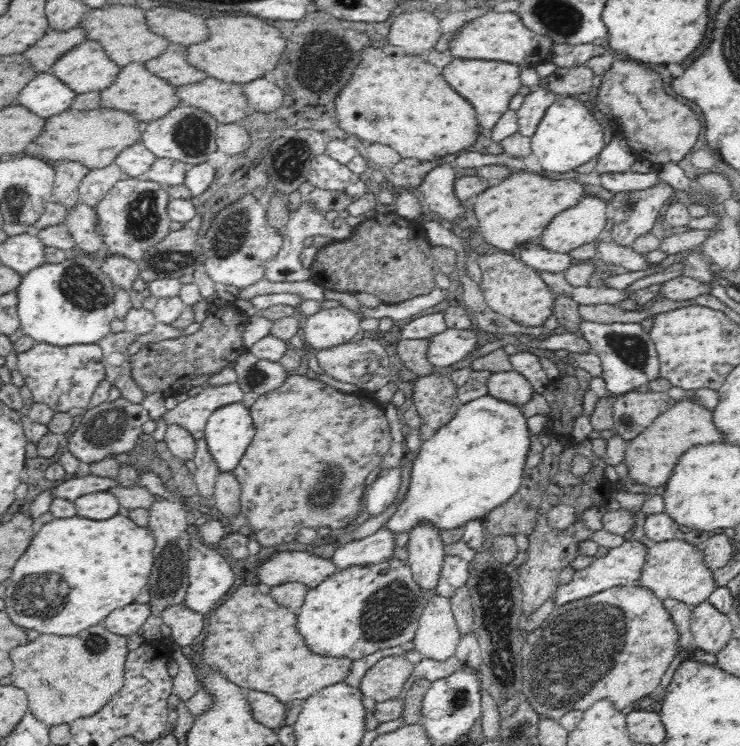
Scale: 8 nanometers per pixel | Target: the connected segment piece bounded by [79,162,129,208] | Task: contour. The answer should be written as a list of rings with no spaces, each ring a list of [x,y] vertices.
[[[115,162],[104,168],[89,169],[79,186],[80,200],[95,208],[119,180],[128,178]]]

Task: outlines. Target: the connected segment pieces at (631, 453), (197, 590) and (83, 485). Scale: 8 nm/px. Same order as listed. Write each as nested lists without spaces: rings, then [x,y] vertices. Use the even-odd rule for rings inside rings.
[[[682,399],[675,406],[660,414],[634,439],[627,441],[623,462],[627,467],[627,483],[633,490],[657,488],[666,484],[676,462],[694,446],[720,443],[723,435],[713,424],[713,412]]]
[[[195,523],[188,525],[188,590],[186,591],[184,605],[189,609],[198,611],[203,615],[216,606],[216,602],[232,588],[234,584],[234,572],[226,558],[220,555],[218,551],[208,548],[207,544],[202,542],[198,533],[198,525]]]
[[[92,474],[86,475],[85,477],[74,475],[59,482],[58,486],[52,489],[52,499],[62,498],[75,502],[82,495],[106,491],[108,488],[112,488],[112,486],[118,484],[118,479],[99,477]]]

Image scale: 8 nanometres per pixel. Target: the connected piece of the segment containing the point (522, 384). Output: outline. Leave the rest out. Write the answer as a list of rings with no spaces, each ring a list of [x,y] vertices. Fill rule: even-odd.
[[[518,371],[491,374],[487,383],[488,396],[508,402],[513,406],[526,404],[535,390],[533,379],[521,376]]]

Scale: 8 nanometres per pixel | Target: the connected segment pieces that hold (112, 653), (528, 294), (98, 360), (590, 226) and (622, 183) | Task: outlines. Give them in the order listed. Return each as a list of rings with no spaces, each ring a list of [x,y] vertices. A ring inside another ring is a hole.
[[[103,624],[83,630],[76,636],[43,634],[24,646],[10,652],[13,671],[11,685],[24,690],[28,699],[28,712],[47,727],[71,724],[77,718],[96,714],[124,686],[128,646],[126,637],[112,634]]]
[[[492,250],[487,255],[478,256],[476,260],[482,270],[481,290],[486,304],[511,321],[522,326],[542,327],[550,316],[554,316],[555,293],[543,281],[538,271],[526,265],[515,253]]]
[[[36,343],[30,350],[16,355],[17,370],[34,395],[34,401],[44,404],[54,413],[71,413],[74,408],[88,410],[96,388],[106,379],[103,352],[98,343],[63,347]]]
[[[584,196],[580,202],[557,214],[537,240],[538,247],[554,253],[566,253],[605,234],[606,201]]]
[[[656,169],[647,173],[634,173],[632,171],[623,173],[606,173],[600,175],[602,186],[612,193],[620,192],[642,192],[652,190],[660,184]]]

